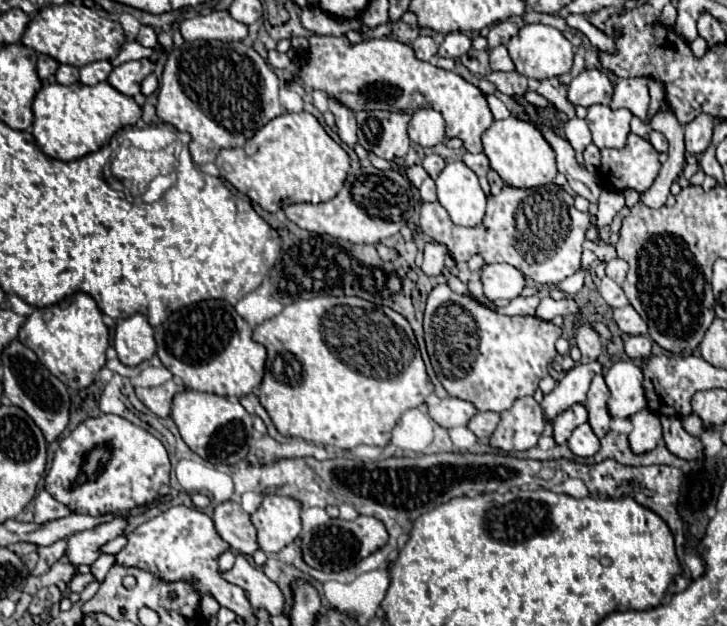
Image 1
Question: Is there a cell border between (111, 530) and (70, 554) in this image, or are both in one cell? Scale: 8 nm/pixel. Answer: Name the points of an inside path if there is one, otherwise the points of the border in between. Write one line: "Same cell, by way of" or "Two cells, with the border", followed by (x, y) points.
Same cell, by way of (91, 539)

